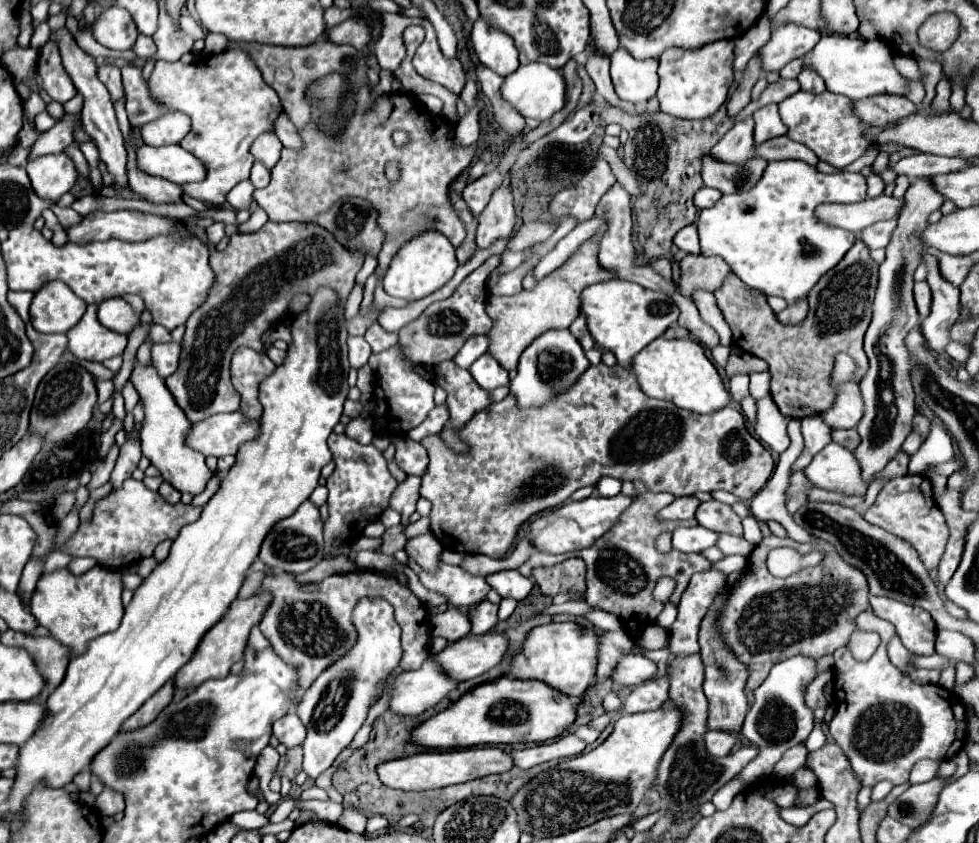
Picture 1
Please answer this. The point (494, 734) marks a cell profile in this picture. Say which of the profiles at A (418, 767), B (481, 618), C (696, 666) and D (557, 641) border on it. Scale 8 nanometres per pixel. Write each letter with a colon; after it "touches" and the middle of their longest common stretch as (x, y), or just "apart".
A: touches (453, 748)
B: apart
C: apart
D: touches (543, 683)

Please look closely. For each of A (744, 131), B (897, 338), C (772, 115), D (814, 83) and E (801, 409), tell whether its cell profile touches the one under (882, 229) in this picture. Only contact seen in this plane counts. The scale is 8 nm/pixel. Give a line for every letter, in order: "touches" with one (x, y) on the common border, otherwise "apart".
A: apart
B: touches (892, 232)
C: apart
D: apart
E: touches (864, 244)

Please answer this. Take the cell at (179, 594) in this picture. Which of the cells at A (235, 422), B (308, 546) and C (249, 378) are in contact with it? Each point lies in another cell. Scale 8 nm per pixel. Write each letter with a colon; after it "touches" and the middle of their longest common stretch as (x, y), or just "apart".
A: touches (249, 439)
B: touches (277, 523)
C: touches (258, 393)

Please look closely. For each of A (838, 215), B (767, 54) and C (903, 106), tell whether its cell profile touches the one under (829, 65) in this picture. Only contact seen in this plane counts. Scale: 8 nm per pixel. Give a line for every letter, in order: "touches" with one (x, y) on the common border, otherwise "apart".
A: apart
B: touches (802, 55)
C: touches (879, 93)

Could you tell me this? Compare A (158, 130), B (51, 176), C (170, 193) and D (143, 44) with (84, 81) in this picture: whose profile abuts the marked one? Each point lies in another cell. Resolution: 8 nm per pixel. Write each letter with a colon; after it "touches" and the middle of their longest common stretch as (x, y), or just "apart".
A: apart
B: apart
C: touches (126, 164)
D: apart

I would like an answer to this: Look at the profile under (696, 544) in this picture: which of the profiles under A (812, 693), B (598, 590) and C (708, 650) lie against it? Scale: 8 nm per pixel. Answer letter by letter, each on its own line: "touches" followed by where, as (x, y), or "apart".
A: apart
B: touches (684, 551)
C: apart

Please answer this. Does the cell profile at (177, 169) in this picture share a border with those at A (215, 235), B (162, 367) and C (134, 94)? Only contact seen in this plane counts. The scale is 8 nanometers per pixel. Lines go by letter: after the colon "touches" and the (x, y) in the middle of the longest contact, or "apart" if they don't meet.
A: apart
B: apart
C: apart

